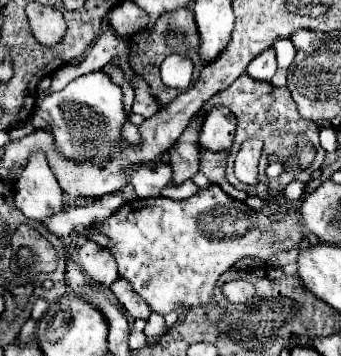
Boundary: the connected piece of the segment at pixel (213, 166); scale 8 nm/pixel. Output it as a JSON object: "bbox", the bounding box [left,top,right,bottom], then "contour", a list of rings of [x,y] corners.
{"bbox":[200,149,226,189],"contour":[[[200,149],[200,171],[212,181],[212,183],[218,183],[222,189],[226,183],[226,155],[218,155],[218,153],[212,153],[212,151],[206,151],[206,149]]]}

